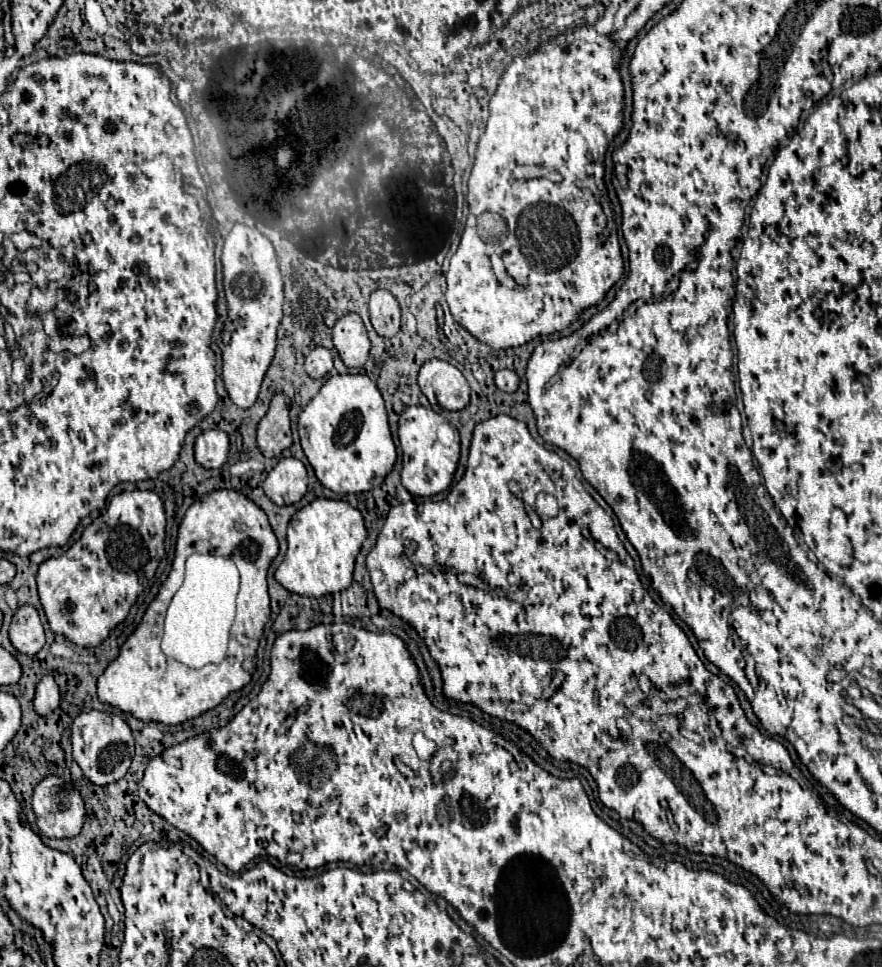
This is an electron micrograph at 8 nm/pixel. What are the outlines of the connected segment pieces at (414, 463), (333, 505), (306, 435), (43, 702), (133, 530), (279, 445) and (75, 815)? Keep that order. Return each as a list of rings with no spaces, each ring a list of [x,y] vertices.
[[[408,407],[398,421],[398,439],[402,445],[402,485],[408,489],[408,493],[412,495],[420,495],[420,497],[430,497],[436,493],[442,493],[448,489],[448,485],[452,483],[454,471],[458,467],[458,459],[460,459],[460,435],[458,431],[454,431],[454,441],[450,445],[444,445],[438,439],[438,427],[444,425],[446,419],[438,413],[434,413],[432,409],[426,407]]]
[[[316,499],[290,519],[288,551],[274,577],[282,587],[304,597],[340,593],[352,583],[354,563],[366,535],[366,525],[358,509],[350,507],[346,501]]]
[[[332,375],[298,415],[298,431],[318,481],[340,495],[380,487],[396,463],[384,399],[368,375]]]
[[[46,675],[40,679],[36,685],[36,695],[34,695],[34,709],[38,715],[48,715],[52,713],[60,703],[60,693],[58,685],[52,675]]]
[[[134,489],[112,497],[112,505],[108,505],[108,509],[102,511],[102,515],[84,529],[82,537],[62,557],[52,557],[38,569],[36,583],[50,631],[64,635],[74,645],[98,647],[110,635],[110,631],[128,617],[130,607],[136,603],[136,597],[154,577],[156,567],[164,555],[164,533],[164,505],[154,491]]]
[[[276,393],[272,397],[268,413],[262,417],[258,425],[258,449],[262,451],[262,455],[276,457],[292,445],[288,409],[290,399],[284,393]]]
[[[46,777],[34,787],[32,811],[38,829],[50,839],[76,837],[86,821],[80,793],[60,777]]]

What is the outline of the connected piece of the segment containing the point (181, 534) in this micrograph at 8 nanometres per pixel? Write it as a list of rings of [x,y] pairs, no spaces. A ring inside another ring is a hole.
[[[218,489],[194,501],[178,527],[176,557],[168,573],[168,579],[162,583],[156,599],[150,603],[138,629],[122,645],[120,655],[98,677],[96,685],[100,703],[130,713],[140,721],[180,725],[186,719],[194,719],[206,713],[208,709],[214,709],[230,693],[240,691],[244,685],[248,685],[252,679],[252,671],[256,669],[254,665],[256,649],[264,633],[264,625],[270,617],[266,573],[276,555],[278,555],[278,541],[266,519],[266,513],[246,495],[230,489]],[[192,553],[212,553],[230,557],[240,571],[240,589],[236,599],[238,613],[230,631],[230,645],[226,651],[226,659],[220,665],[208,665],[202,669],[190,669],[166,657],[160,649],[166,609],[174,593],[182,587],[184,561]]]

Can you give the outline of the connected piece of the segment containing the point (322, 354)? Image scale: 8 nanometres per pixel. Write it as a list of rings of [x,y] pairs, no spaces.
[[[316,347],[314,351],[308,353],[304,367],[306,367],[306,373],[312,379],[324,377],[326,373],[332,371],[332,355],[330,355],[330,351],[324,349],[324,347]]]

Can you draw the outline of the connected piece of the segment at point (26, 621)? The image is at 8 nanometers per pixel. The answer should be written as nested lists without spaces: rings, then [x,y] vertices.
[[[24,605],[16,611],[16,615],[12,617],[8,635],[10,635],[12,647],[24,655],[36,655],[46,643],[40,615],[32,605]]]

